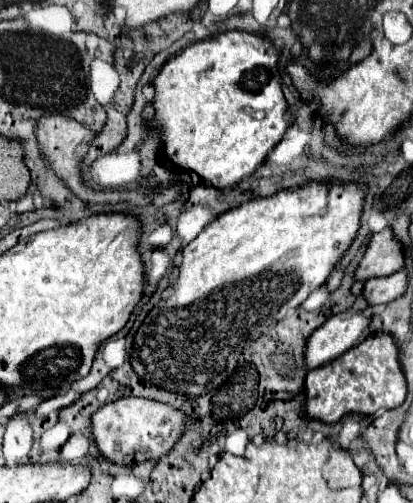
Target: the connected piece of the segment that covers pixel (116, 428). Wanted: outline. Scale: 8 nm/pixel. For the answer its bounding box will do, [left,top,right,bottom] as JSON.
[92,397,184,465]

